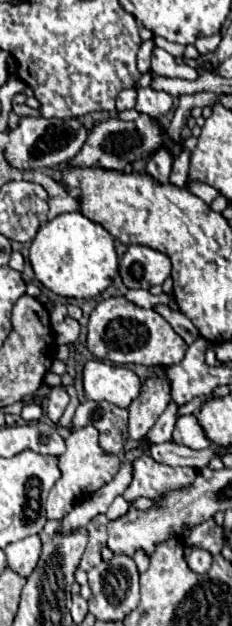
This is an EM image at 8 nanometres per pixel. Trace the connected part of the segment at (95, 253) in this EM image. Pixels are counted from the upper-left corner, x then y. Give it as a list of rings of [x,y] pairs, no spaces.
[[[80,212],[60,214],[38,228],[30,246],[30,264],[36,278],[54,294],[66,298],[94,298],[104,292],[118,274],[114,238]]]

